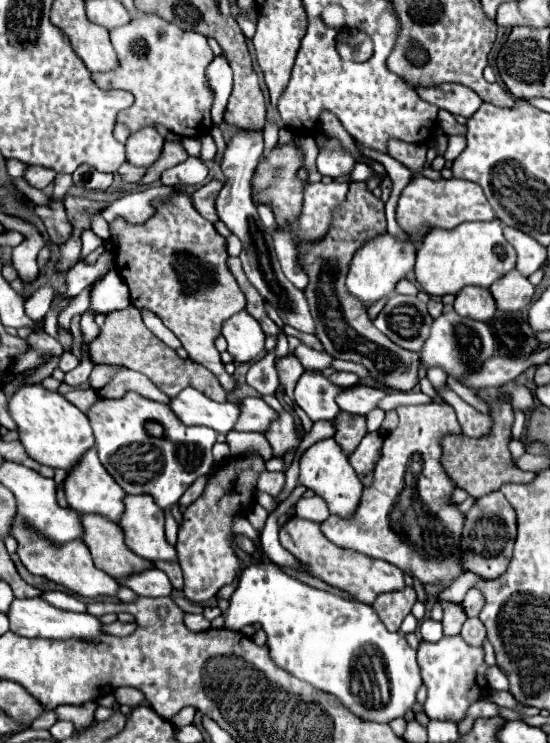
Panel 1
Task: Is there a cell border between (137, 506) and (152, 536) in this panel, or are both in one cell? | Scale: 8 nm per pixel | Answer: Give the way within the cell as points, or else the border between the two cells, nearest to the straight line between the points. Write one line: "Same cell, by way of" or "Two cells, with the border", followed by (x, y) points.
Same cell, by way of (142, 524)

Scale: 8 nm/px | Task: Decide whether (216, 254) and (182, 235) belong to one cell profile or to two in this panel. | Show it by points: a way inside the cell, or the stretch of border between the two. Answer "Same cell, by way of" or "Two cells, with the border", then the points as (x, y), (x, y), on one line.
Same cell, by way of (208, 258)

